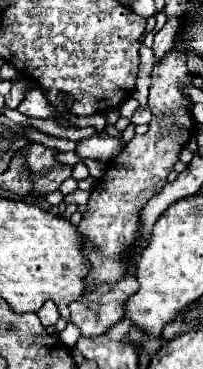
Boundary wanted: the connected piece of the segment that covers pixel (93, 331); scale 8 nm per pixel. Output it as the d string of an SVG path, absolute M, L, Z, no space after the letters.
M131 260L131 268L127 268L127 276L119 280L119 284L101 284L101 288L93 288L89 294L83 294L77 302L69 304L71 322L81 330L81 336L95 338L105 334L113 324L121 322L123 316L123 300L139 288L135 284L135 260Z

